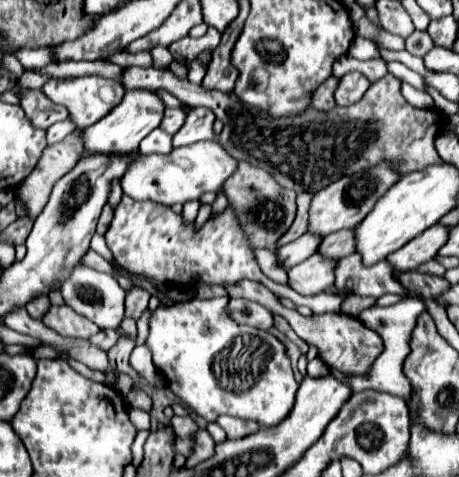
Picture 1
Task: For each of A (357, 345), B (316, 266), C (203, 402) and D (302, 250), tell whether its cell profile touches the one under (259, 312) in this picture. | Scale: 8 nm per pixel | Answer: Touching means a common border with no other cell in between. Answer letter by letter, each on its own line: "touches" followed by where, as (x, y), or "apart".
A: touches (254, 301)
B: apart
C: touches (240, 323)
D: apart

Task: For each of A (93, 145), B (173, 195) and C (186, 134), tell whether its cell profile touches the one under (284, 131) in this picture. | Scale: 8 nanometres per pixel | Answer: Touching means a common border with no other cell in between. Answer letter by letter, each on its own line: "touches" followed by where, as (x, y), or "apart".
A: touches (140, 88)
B: touches (227, 150)
C: touches (208, 108)

